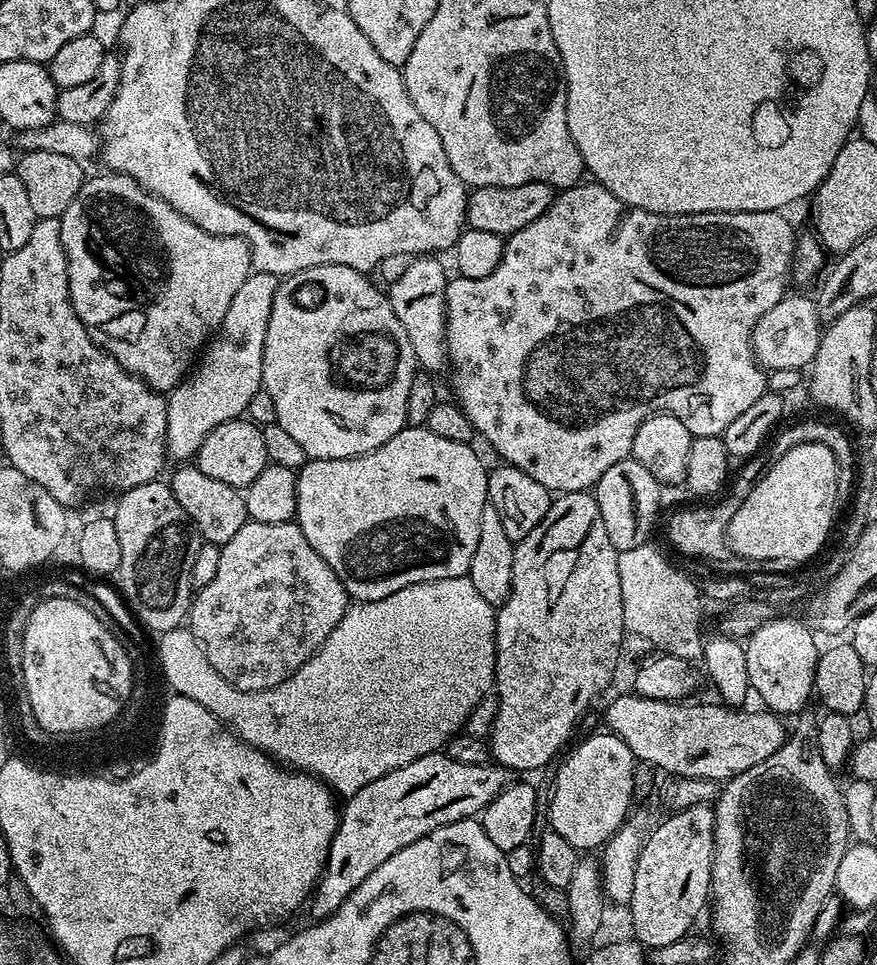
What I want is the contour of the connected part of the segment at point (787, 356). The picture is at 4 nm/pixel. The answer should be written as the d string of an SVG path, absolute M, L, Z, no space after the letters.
M785 295L784 299L779 300L774 306L770 306L770 310L766 310L766 314L762 314L762 318L758 318L758 322L752 331L752 353L756 356L756 363L765 370L794 370L807 369L812 363L814 354L818 354L818 346L820 345L820 333L822 331L822 321L820 312L816 308L815 299L809 296L792 296Z

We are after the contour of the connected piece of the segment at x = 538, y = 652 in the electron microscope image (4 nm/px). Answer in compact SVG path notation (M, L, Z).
M591 491L566 492L557 495L552 505L546 510L546 518L526 534L515 545L514 566L512 567L512 589L504 604L499 605L496 614L496 678L494 692L498 698L498 714L494 718L490 733L492 760L501 768L513 773L532 772L535 768L544 768L552 759L561 755L560 747L572 736L580 715L592 704L592 699L607 686L616 672L616 663L620 660L620 647L626 639L622 614L622 591L618 578L617 550L606 534L606 522L602 522L602 510L598 510L598 502Z

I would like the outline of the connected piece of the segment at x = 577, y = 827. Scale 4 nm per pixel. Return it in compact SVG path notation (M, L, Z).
M603 731L586 737L568 757L565 755L559 761L556 789L553 787L550 792L547 827L562 834L577 850L603 849L630 816L628 807L632 804L638 761L622 738Z

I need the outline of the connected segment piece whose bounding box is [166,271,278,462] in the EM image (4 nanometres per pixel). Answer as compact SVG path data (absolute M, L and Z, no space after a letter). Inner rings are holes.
M253 271L246 282L242 282L238 294L234 294L226 318L222 318L218 331L203 349L198 363L167 393L166 446L168 456L180 460L176 462L191 461L202 442L206 442L206 434L210 434L214 426L222 426L222 422L241 419L247 413L250 398L258 394L264 382L262 358L266 326L270 322L270 306L274 306L277 283L274 274Z

